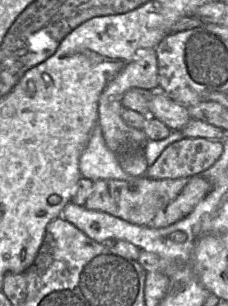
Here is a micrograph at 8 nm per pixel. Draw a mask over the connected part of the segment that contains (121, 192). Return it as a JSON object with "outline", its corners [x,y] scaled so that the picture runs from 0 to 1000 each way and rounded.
{"outline":[[[636,572],[561,588],[439,585],[412,592],[404,634],[368,673],[583,732],[715,745],[833,699],[855,673],[925,627],[930,614],[930,601],[886,572],[706,588],[662,585]]]}

